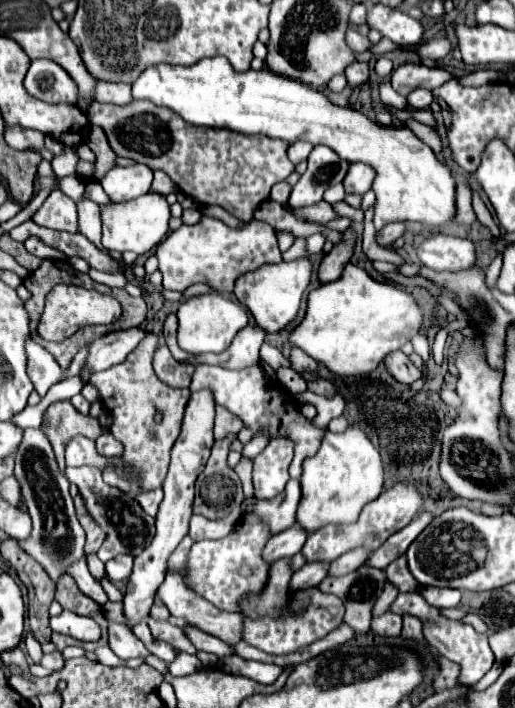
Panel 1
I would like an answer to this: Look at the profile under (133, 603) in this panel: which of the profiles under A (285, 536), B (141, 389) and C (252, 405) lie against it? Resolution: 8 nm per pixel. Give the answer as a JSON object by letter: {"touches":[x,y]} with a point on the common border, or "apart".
{"A":"apart","B":{"touches":[176,439]},"C":{"touches":[209,389]}}

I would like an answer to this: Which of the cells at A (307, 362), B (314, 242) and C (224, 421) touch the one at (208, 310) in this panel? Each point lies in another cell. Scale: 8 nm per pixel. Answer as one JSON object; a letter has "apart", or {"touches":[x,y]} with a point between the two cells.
{"A":"apart","B":"apart","C":"apart"}

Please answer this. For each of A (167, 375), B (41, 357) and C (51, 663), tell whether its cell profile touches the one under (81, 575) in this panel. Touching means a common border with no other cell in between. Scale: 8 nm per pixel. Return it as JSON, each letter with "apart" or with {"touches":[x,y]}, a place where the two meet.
{"A":"apart","B":"apart","C":"apart"}

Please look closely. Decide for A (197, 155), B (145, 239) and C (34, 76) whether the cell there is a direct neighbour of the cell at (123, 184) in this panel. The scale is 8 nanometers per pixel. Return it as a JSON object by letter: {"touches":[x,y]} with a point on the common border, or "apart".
{"A":{"touches":[145,165]},"B":{"touches":[132,199]},"C":"apart"}

